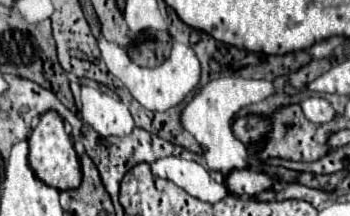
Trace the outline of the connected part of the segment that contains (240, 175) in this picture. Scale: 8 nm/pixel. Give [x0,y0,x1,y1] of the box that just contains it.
[226,168,274,196]

